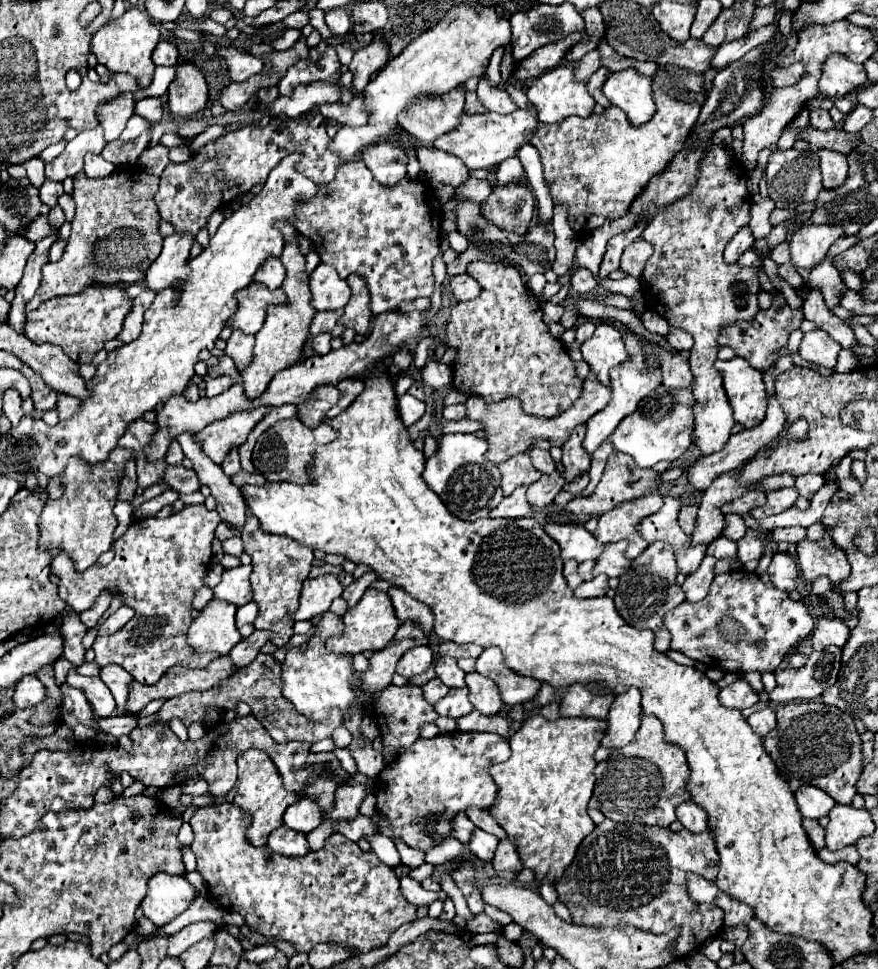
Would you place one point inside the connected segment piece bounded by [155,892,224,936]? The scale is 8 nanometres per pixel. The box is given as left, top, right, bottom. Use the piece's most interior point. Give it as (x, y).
(202, 908)

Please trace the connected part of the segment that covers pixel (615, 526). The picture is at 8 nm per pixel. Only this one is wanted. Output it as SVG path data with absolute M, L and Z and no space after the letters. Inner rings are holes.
M646 494L642 498L622 502L614 510L610 510L598 518L598 526L594 530L596 540L600 540L602 544L628 540L626 556L630 560L638 558L648 548L648 542L642 538L642 534L638 532L636 526L640 524L642 518L658 512L662 508L662 504L664 502L662 502L660 494Z

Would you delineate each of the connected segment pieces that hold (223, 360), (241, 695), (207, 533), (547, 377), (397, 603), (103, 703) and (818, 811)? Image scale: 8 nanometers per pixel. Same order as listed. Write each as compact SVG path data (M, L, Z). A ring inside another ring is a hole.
M222 355L219 358L218 365L208 369L208 374L212 378L226 375L231 378L233 384L241 382L241 375L238 373L234 361L229 356Z
M258 654L254 662L250 662L244 668L238 668L230 678L226 678L226 682L220 682L216 688L208 692L184 694L182 698L166 700L164 706L158 710L158 722L168 726L172 718L180 718L186 726L190 726L194 722L202 722L208 710L236 710L238 702L246 702L252 708L252 714L262 722L262 726L270 732L270 736L276 742L318 742L322 738L330 738L330 734L342 722L338 714L334 714L330 722L322 722L322 726L310 726L310 722L306 722L302 714L294 714L294 710L290 710L290 702L282 698L282 664L276 662L272 654Z
M204 504L194 506L193 508L184 508L178 514L172 514L168 518L142 518L130 524L128 532L124 536L120 536L114 542L114 560L106 566L90 566L84 572L78 572L74 568L72 558L66 552L60 552L54 562L52 562L52 570L56 574L58 582L58 594L60 598L72 606L72 609L81 613L88 610L90 606L96 602L96 598L102 592L112 592L114 596L122 596L126 606L134 608L134 618L122 626L116 634L112 636L98 636L94 640L94 662L104 668L112 662L120 664L126 672L130 672L134 676L134 680L138 680L140 684L154 684L158 682L164 672L172 666L186 666L186 668L204 668L208 666L208 662L212 658L204 656L204 654L196 654L188 642L186 642L186 634L188 628L192 624L192 598L194 594L204 586L204 576L208 572L210 560L212 560L212 540L214 540L214 530L220 523L220 516L216 510L209 511Z
M470 262L466 270L482 286L478 298L470 302L458 302L452 308L452 318L446 328L446 344L458 348L454 360L454 386L464 394L480 394L486 402L500 402L504 398L522 398L524 410L538 416L558 416L566 410L582 390L582 378L576 376L574 362L566 352L566 346L548 332L542 320L538 298L524 286L520 272L514 266L502 262Z
M392 586L388 590L388 596L394 604L394 610L396 610L396 616L400 622L406 622L406 620L414 620L422 626L422 630L426 630L428 634L432 632L432 624L434 624L434 618L428 610L426 604L414 600L410 594L406 594L402 588L396 588Z
M70 670L66 682L70 682L70 686L74 686L74 688L78 688L86 694L86 698L88 698L88 702L90 702L96 716L106 718L114 712L116 702L112 698L110 690L106 690L106 686L102 684L100 678L86 678L86 676L80 676L74 670Z
M802 786L794 792L800 814L804 818L814 818L820 820L824 816L828 816L828 812L834 808L834 800L830 796L826 796L822 790L814 788L814 786Z

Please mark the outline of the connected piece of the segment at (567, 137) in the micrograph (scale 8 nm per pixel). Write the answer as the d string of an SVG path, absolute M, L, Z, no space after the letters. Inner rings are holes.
M660 82L654 84L654 102L656 102L656 114L650 122L634 126L626 114L618 106L610 106L604 110L604 114L578 118L570 116L556 124L540 124L536 130L536 136L532 138L532 144L538 148L544 164L544 178L550 186L550 194L554 202L562 202L568 206L568 220L570 226L582 234L588 230L594 230L602 226L606 218L618 218L622 216L630 202L642 192L642 186L654 176L660 174L666 164L672 160L672 154L676 154L684 144L686 138L700 114L698 102L686 102L674 98L674 94L664 88Z

